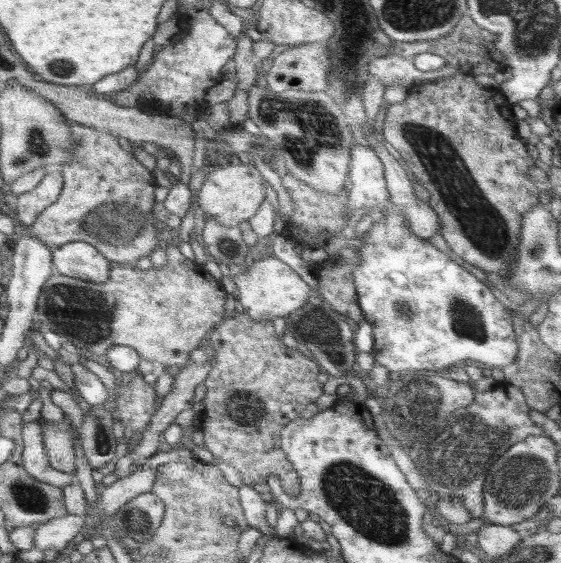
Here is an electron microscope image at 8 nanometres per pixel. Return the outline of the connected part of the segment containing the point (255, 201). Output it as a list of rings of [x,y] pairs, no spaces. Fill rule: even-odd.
[[[235,160],[215,167],[206,177],[201,190],[198,191],[199,215],[211,216],[227,227],[238,226],[241,222],[248,221],[259,211],[261,203],[266,200],[264,180],[257,168]]]

